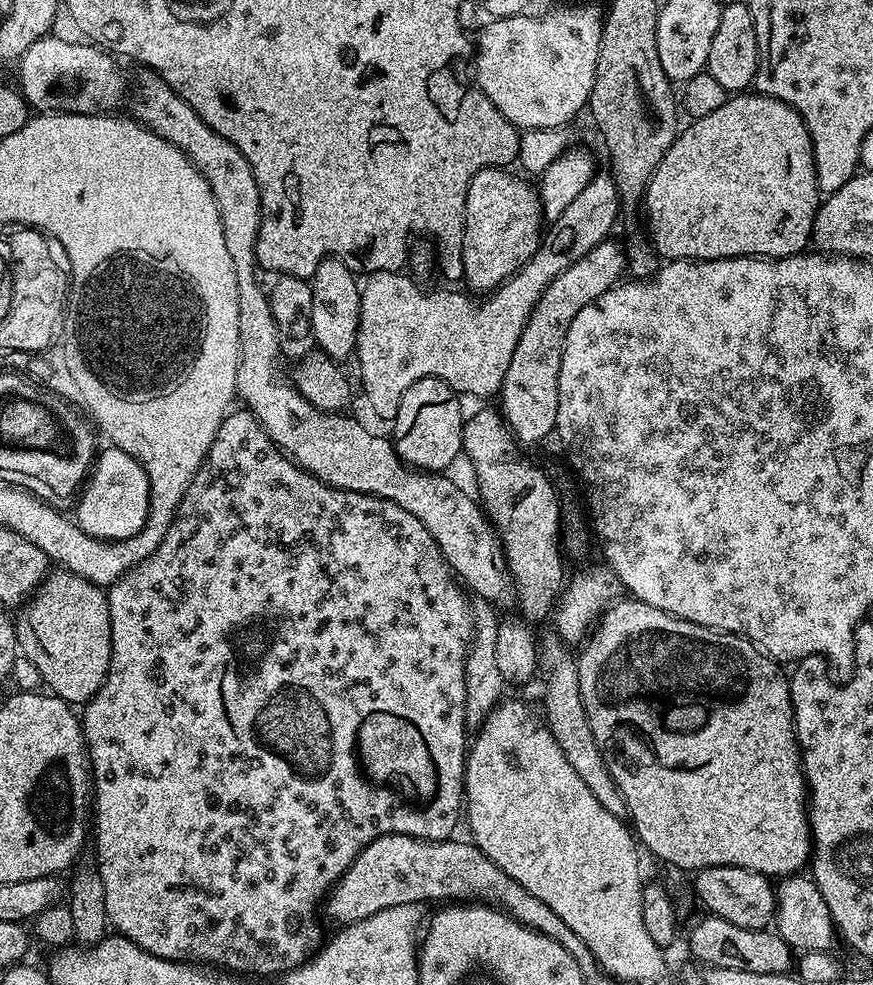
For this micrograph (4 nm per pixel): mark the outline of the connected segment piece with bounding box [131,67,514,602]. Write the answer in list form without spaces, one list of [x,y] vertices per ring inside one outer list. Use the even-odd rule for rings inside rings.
[[[141,67],[140,77],[134,80],[136,97],[132,100],[131,115],[144,127],[150,129],[158,138],[170,142],[194,165],[206,178],[210,190],[214,194],[214,202],[218,206],[218,214],[222,218],[222,235],[226,237],[226,251],[230,253],[230,262],[234,262],[234,274],[238,278],[238,346],[240,347],[240,361],[236,371],[236,396],[244,399],[243,407],[255,416],[256,421],[266,430],[266,434],[276,443],[277,448],[290,460],[295,460],[314,478],[318,478],[331,488],[341,488],[347,492],[361,492],[367,496],[377,496],[383,500],[394,502],[402,506],[436,540],[438,550],[444,556],[449,568],[462,581],[463,587],[473,597],[489,602],[497,602],[504,595],[513,591],[512,576],[508,572],[508,563],[504,557],[504,550],[500,546],[500,537],[497,536],[492,523],[484,514],[483,507],[475,499],[472,500],[448,477],[448,474],[422,472],[409,468],[396,452],[396,446],[387,435],[379,436],[376,432],[367,432],[356,420],[351,420],[348,414],[333,414],[323,412],[313,406],[299,390],[295,383],[283,380],[284,372],[280,369],[282,357],[280,354],[280,339],[274,314],[270,310],[268,292],[260,285],[256,277],[258,265],[256,262],[256,239],[260,233],[260,191],[258,182],[254,178],[254,170],[250,162],[226,138],[222,138],[197,114],[194,109],[183,100],[172,87],[153,72],[152,69]]]

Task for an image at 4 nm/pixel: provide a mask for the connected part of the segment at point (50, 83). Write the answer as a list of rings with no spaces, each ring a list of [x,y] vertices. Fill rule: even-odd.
[[[49,34],[34,42],[34,46],[30,46],[21,54],[18,61],[20,67],[18,91],[37,113],[98,116],[119,109],[116,107],[123,102],[128,84],[130,88],[130,80],[124,77],[123,70],[116,65],[117,57],[91,42],[80,43],[84,44],[75,44],[72,40],[59,40],[56,34]]]

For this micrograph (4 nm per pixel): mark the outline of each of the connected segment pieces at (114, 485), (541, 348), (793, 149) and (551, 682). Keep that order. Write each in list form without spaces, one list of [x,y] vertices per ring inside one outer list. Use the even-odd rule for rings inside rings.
[[[116,445],[97,453],[89,476],[75,503],[74,519],[91,537],[105,542],[128,540],[144,528],[149,514],[149,478],[142,465]]]
[[[612,238],[603,240],[586,258],[578,258],[574,266],[558,274],[558,278],[546,286],[526,322],[526,330],[522,330],[522,338],[518,338],[514,358],[510,358],[510,366],[506,366],[506,378],[498,393],[498,411],[521,445],[536,444],[553,435],[558,418],[558,374],[570,322],[574,322],[576,315],[590,306],[590,302],[621,283],[623,276],[620,275],[626,272],[626,257],[621,245],[614,241]]]
[[[736,94],[725,104],[716,104],[710,114],[695,117],[688,129],[677,135],[676,141],[666,150],[662,162],[654,170],[647,190],[644,191],[642,212],[646,217],[648,237],[657,256],[669,260],[721,260],[735,256],[763,256],[769,260],[796,256],[809,247],[816,211],[822,203],[822,193],[816,177],[816,163],[812,139],[806,130],[806,122],[786,102],[759,94]]]
[[[549,634],[541,639],[538,644],[538,672],[544,675],[544,712],[543,719],[548,729],[554,734],[558,746],[562,746],[562,752],[578,770],[578,778],[590,786],[590,794],[610,810],[610,814],[624,818],[628,816],[628,806],[622,798],[622,790],[614,782],[614,778],[608,769],[608,763],[604,761],[604,752],[598,750],[598,742],[594,742],[594,734],[590,734],[590,722],[586,718],[586,710],[582,706],[582,698],[578,690],[578,670],[573,657],[566,652],[566,646],[559,636]]]

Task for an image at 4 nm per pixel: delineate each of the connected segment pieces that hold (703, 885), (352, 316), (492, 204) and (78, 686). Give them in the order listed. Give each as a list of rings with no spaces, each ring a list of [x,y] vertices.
[[[714,866],[701,868],[695,873],[696,894],[705,904],[707,911],[718,918],[726,918],[726,922],[734,922],[734,926],[742,926],[746,930],[755,932],[767,929],[773,923],[776,914],[776,889],[773,881],[761,872],[746,870],[738,866]]]
[[[325,258],[316,268],[316,273],[310,277],[312,286],[312,309],[310,310],[310,326],[316,339],[316,348],[327,354],[330,359],[344,362],[356,350],[356,335],[360,321],[360,290],[356,284],[357,277],[351,268],[341,260]]]
[[[500,166],[478,170],[466,190],[462,280],[476,294],[495,292],[523,264],[528,264],[538,250],[546,228],[537,185],[527,184],[523,175],[515,176],[508,171],[512,170],[505,170]]]
[[[49,571],[36,591],[15,613],[14,623],[19,655],[23,659],[25,656],[36,667],[37,674],[48,683],[47,691],[51,695],[61,696],[66,703],[73,706],[83,706],[104,685],[112,661],[112,627],[108,594],[101,585],[73,572]]]

